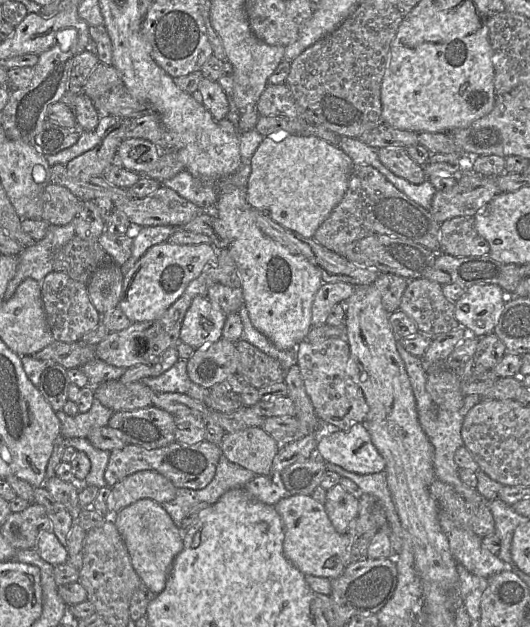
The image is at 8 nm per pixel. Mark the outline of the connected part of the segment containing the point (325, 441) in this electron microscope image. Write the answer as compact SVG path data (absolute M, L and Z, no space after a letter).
M362 423L353 425L349 430L329 432L329 429L323 428L316 452L325 462L358 474L379 473L386 467L384 458Z

